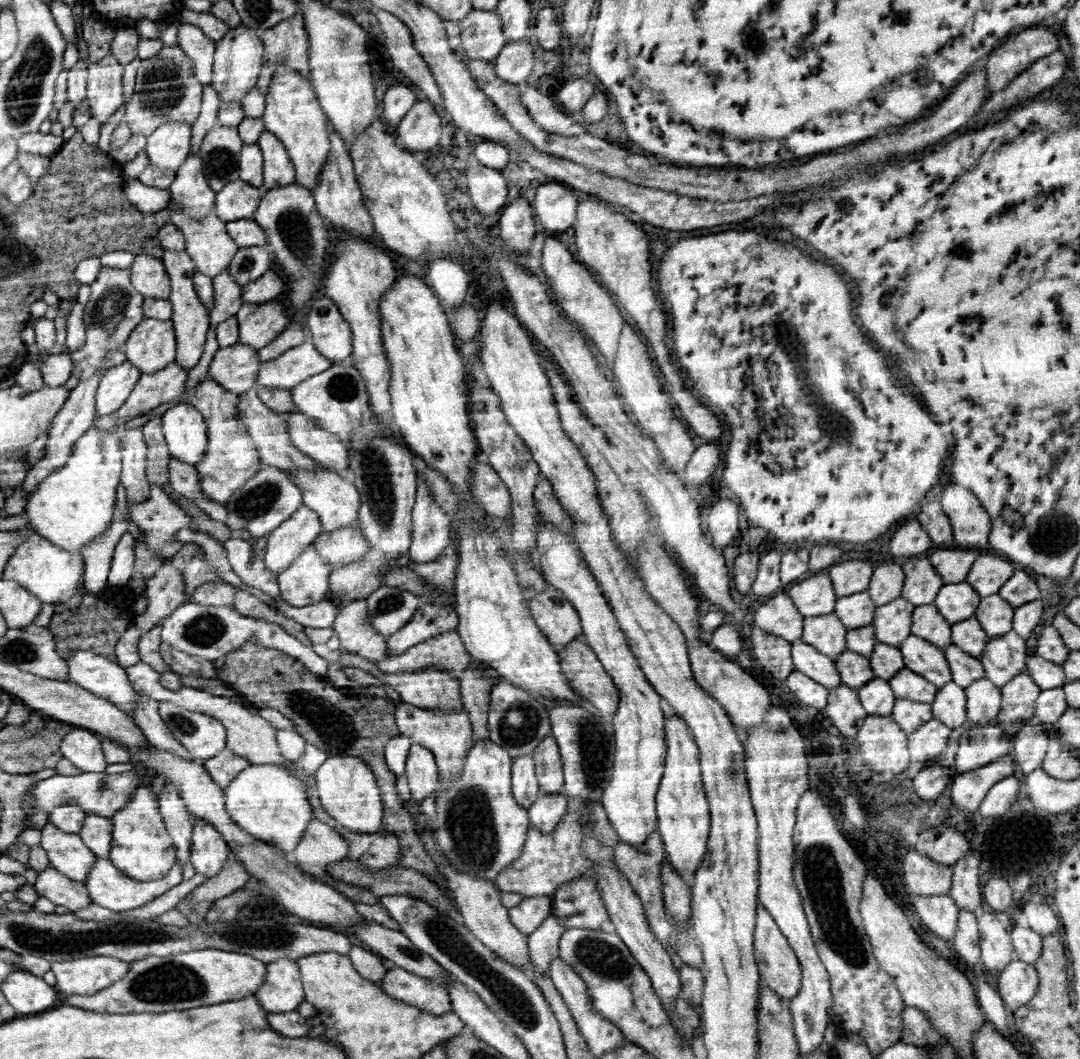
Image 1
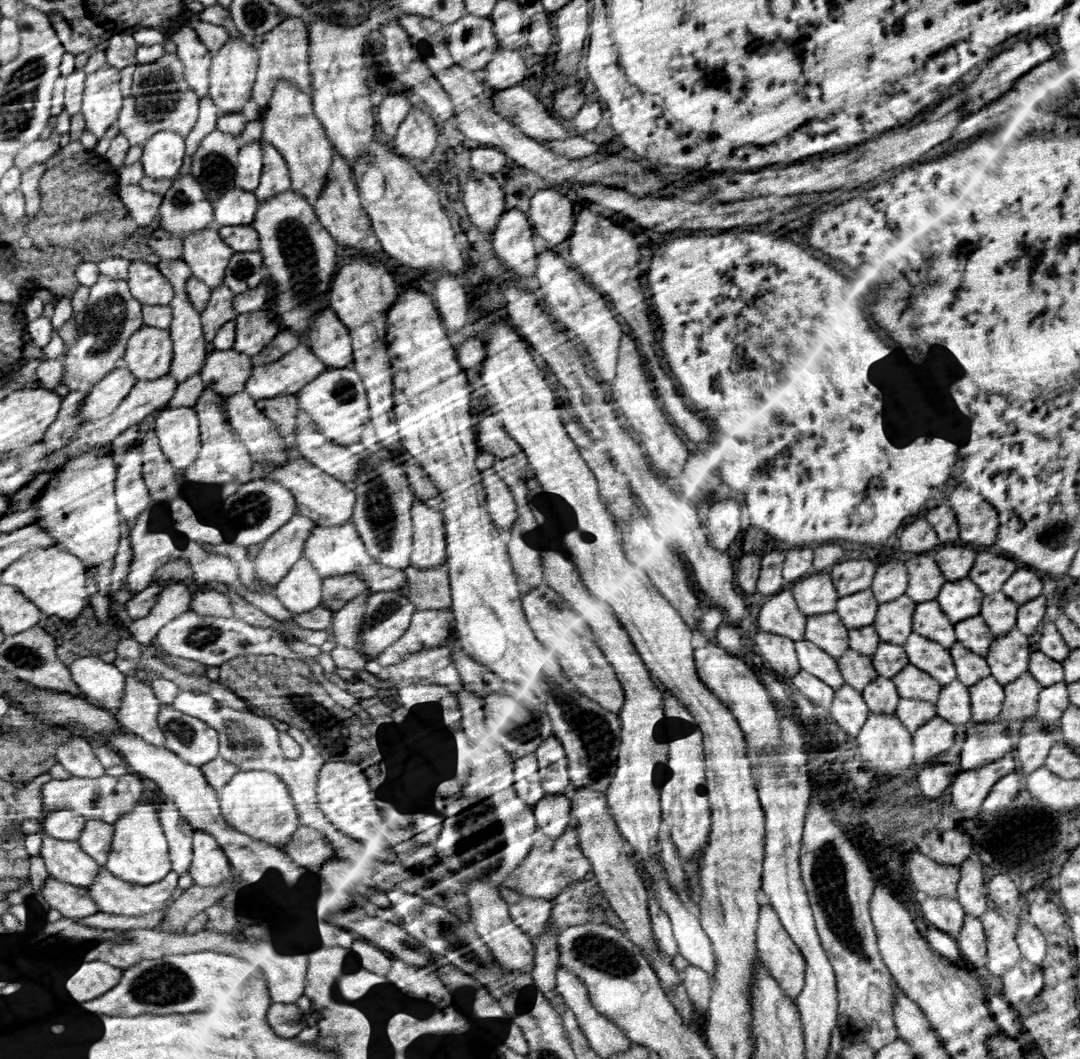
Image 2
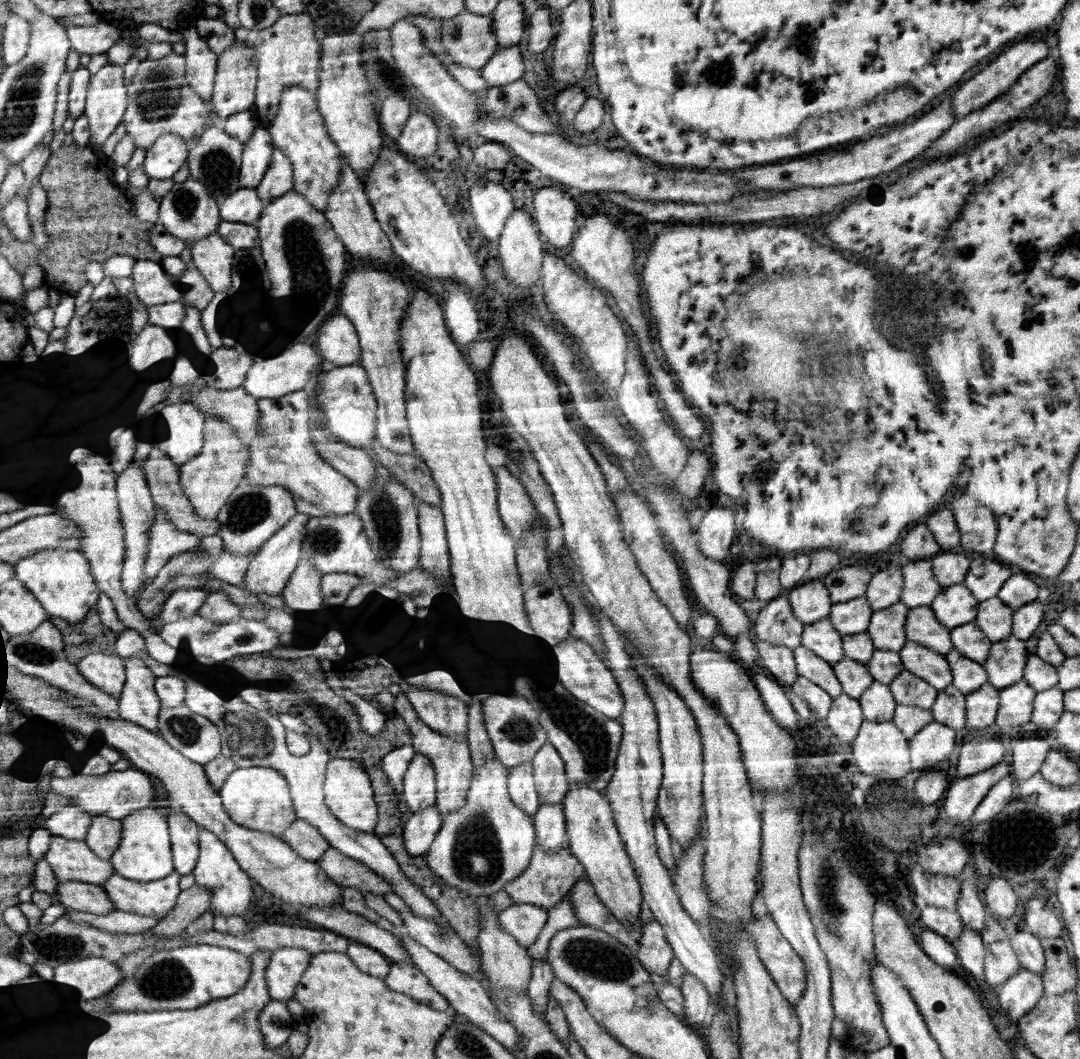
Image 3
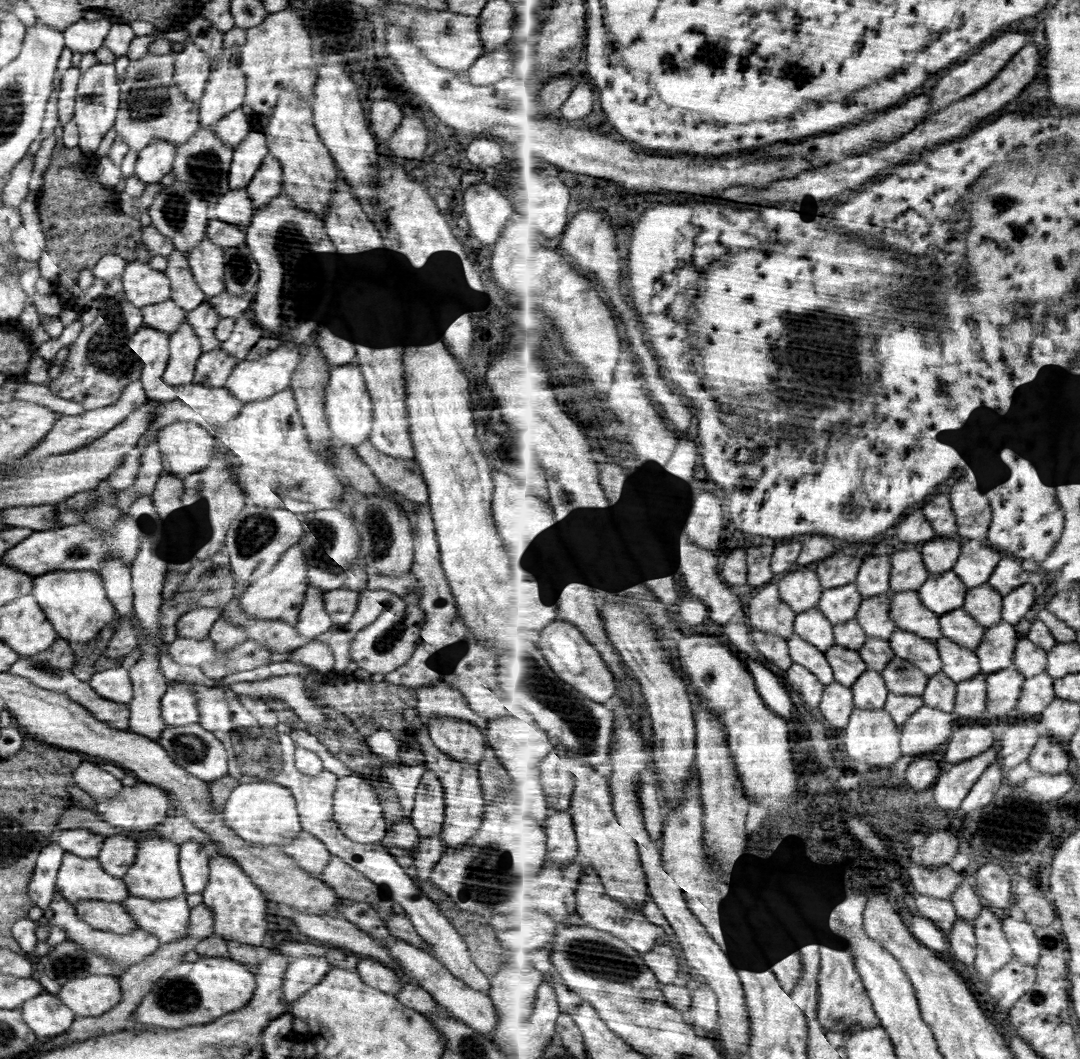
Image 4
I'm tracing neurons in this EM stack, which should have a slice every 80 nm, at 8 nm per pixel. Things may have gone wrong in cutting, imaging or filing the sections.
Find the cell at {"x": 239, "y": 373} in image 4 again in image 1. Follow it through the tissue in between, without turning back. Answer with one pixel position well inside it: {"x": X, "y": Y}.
{"x": 306, "y": 360}

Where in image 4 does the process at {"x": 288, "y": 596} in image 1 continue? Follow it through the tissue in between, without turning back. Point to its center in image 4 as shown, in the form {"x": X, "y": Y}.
{"x": 314, "y": 620}

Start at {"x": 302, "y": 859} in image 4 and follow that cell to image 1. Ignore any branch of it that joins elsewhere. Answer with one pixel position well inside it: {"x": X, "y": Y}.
{"x": 322, "y": 845}

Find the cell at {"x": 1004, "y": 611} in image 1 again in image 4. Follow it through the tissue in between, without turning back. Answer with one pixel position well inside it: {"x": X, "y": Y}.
{"x": 984, "y": 604}

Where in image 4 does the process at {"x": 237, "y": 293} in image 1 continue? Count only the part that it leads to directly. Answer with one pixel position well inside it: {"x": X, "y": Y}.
{"x": 205, "y": 319}

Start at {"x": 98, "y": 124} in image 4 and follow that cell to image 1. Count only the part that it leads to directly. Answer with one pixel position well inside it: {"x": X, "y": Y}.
{"x": 105, "y": 94}

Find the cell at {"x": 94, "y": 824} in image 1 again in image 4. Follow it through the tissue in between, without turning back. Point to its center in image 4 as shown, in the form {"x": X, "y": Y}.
{"x": 120, "y": 853}

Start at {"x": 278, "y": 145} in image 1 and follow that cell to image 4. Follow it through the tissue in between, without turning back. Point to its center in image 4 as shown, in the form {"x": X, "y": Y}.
{"x": 266, "y": 186}

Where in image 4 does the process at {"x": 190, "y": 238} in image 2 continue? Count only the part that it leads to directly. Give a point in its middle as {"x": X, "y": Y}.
{"x": 207, "y": 261}

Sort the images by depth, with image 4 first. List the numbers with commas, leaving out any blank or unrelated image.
4, 3, 2, 1

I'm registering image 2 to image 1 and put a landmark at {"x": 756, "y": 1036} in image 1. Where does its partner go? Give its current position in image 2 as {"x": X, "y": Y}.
{"x": 760, "y": 1032}

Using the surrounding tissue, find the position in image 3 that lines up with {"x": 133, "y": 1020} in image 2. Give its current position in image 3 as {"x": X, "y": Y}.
{"x": 137, "y": 1016}

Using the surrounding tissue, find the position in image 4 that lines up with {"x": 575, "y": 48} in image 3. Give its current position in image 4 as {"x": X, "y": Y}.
{"x": 566, "y": 32}

